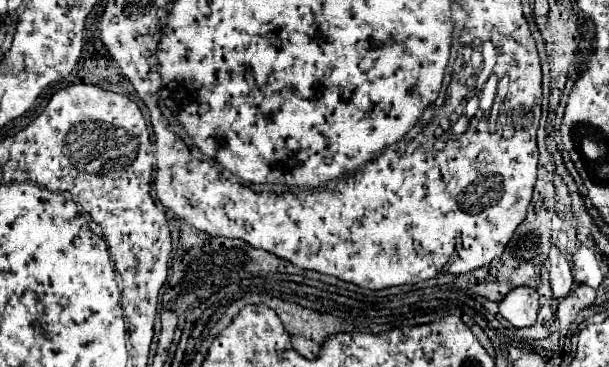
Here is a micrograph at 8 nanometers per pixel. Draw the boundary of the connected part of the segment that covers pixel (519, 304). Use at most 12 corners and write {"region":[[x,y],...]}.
{"region":[[512,289],[500,315],[514,327],[530,327],[538,315],[538,293]]}

